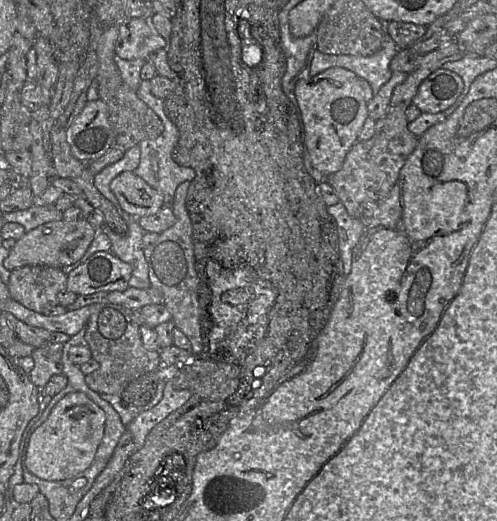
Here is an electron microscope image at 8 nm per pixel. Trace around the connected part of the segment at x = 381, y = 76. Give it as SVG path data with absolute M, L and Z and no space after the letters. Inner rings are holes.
M386 32L381 48L368 56L346 54L324 54L315 50L310 64L310 76L331 68L341 67L355 73L360 79L368 81L373 96L391 77L390 62L400 48Z

